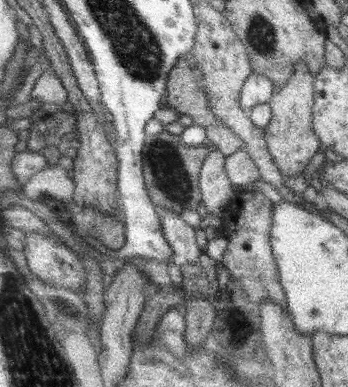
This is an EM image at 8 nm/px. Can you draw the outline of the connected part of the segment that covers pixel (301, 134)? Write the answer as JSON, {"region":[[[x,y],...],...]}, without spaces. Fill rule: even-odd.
{"region":[[[299,62],[290,80],[282,87],[275,87],[269,102],[273,115],[265,129],[267,149],[279,171],[286,178],[301,174],[321,144],[318,137],[314,135],[312,127],[314,81],[315,76],[309,71],[307,65]]]}

